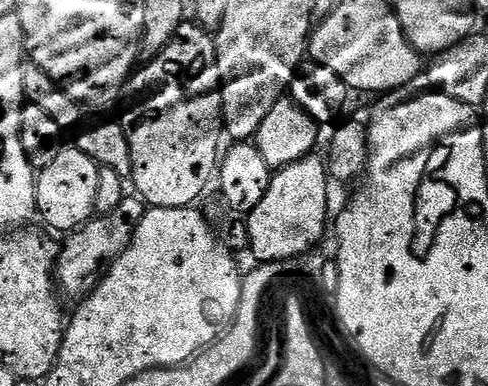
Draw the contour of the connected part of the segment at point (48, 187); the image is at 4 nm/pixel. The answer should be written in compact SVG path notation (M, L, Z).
M75 144L62 145L57 151L55 160L51 160L47 168L36 171L36 176L37 212L40 221L45 221L44 225L50 231L72 232L94 217L99 206L97 193L101 183L101 167L95 160L91 160L91 156L87 156L87 152L83 152Z

